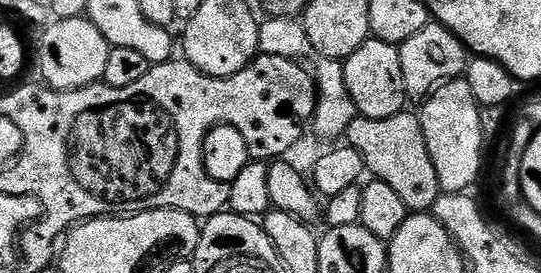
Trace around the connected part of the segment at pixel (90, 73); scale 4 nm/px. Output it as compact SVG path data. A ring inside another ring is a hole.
M87 16L53 21L43 27L41 34L44 35L36 46L36 66L44 77L41 78L43 85L51 86L53 90L81 90L84 86L97 85L103 79L112 47Z

